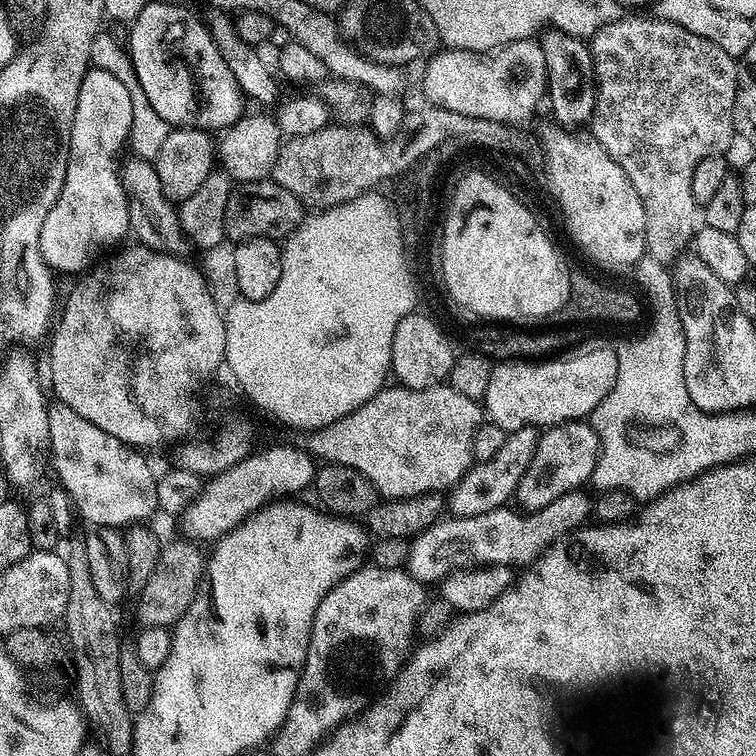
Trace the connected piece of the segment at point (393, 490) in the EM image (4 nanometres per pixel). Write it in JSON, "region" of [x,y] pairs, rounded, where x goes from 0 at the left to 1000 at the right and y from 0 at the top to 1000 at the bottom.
{"region":[[[591,507],[577,508],[571,513],[522,512],[509,511],[504,513],[500,521],[495,521],[495,526],[489,526],[479,537],[470,540],[463,548],[448,550],[442,558],[422,562],[417,569],[409,570],[413,573],[407,577],[407,587],[405,586],[406,597],[411,598],[419,610],[429,614],[451,614],[452,616],[463,616],[468,622],[474,622],[497,644],[497,649],[504,657],[515,661],[536,661],[537,659],[548,659],[549,656],[569,653],[570,651],[591,652],[603,644],[603,640],[618,627],[619,620],[627,612],[624,607],[627,579],[630,578],[631,569],[635,567],[635,562],[642,560],[643,546],[631,530],[616,526],[616,521],[606,521],[606,516],[594,513]]]}

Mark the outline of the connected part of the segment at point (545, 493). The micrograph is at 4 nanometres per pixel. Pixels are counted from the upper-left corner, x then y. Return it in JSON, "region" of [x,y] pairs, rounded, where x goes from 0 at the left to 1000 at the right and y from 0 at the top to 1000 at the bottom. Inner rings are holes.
{"region":[[[751,556],[718,567],[706,606],[701,606],[701,616],[696,616],[690,638],[685,638],[681,660],[687,671],[705,677],[717,669],[728,669],[728,664],[733,664],[733,659],[743,659],[743,653],[771,647],[782,636],[792,604],[794,581],[782,560]]]}

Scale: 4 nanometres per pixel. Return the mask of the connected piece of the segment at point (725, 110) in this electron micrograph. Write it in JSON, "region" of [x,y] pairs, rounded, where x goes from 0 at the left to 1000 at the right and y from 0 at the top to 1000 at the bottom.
{"region":[[[828,19],[820,25],[803,32],[799,37],[792,37],[787,48],[782,49],[780,62],[783,65],[783,81],[788,87],[788,139],[786,140],[786,151],[780,160],[780,177],[788,184],[792,190],[802,198],[802,204],[807,204],[807,209],[812,209],[812,214],[817,214],[817,220],[823,220],[823,225],[828,230],[828,235],[833,235],[833,246],[839,246],[839,251],[844,251],[844,262],[849,262],[849,278],[854,283],[854,333],[856,337],[864,339],[876,351],[884,352],[890,347],[898,345],[901,340],[906,337],[905,327],[914,324],[921,315],[921,304],[927,300],[929,296],[929,272],[918,262],[918,250],[913,245],[918,242],[918,225],[923,220],[923,214],[929,214],[929,209],[939,209],[940,206],[958,206],[962,202],[962,196],[967,193],[968,184],[975,184],[976,180],[976,160],[974,156],[974,128],[979,120],[979,97],[980,91],[976,89],[975,75],[960,71],[960,67],[954,62],[944,60],[944,57],[937,54],[934,50],[925,49],[923,45],[915,45],[911,40],[907,40],[903,34],[893,33],[892,29],[876,28],[868,25],[862,19]]]}

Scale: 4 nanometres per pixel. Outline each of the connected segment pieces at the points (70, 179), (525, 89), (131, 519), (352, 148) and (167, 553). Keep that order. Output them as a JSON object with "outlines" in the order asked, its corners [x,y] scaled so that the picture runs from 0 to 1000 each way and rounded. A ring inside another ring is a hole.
{"outlines":[[[[118,89],[116,95],[108,103],[108,111],[103,119],[103,132],[98,140],[98,156],[93,167],[93,188],[90,189],[87,241],[82,246],[82,257],[77,257],[66,283],[61,283],[61,294],[56,294],[53,329],[56,341],[69,353],[70,361],[110,361],[123,353],[139,335],[152,329],[160,321],[157,317],[164,311],[167,313],[171,311],[169,253],[164,250],[159,200],[165,200],[172,169],[173,132],[167,114],[140,91]]],[[[704,50],[681,53],[646,69],[604,63],[578,66],[560,86],[558,99],[565,104],[566,122],[571,128],[586,132],[586,139],[601,146],[601,151],[616,151],[622,156],[638,156],[679,167],[692,165],[692,159],[698,159],[708,151],[709,142],[721,131],[725,114],[722,71],[717,71],[717,61]]],[[[79,530],[67,533],[63,538],[66,553],[65,587],[66,614],[81,638],[83,649],[94,657],[99,676],[123,697],[167,698],[181,692],[196,689],[194,687],[208,679],[208,628],[198,619],[187,597],[161,586],[148,574],[134,569],[124,560],[116,558],[106,548],[99,548],[93,537]]],[[[448,161],[435,163],[433,169],[415,172],[415,177],[399,177],[377,184],[360,221],[358,237],[368,246],[384,251],[403,276],[417,278],[425,270],[440,270],[492,243],[521,225],[526,216],[522,202],[508,201],[496,185],[483,175],[470,175]]],[[[247,712],[228,714],[212,726],[212,735],[206,741],[206,753],[198,759],[193,775],[184,779],[185,815],[190,825],[202,825],[226,832],[246,812],[254,800],[255,791],[267,776],[272,762],[272,730],[263,718]]]]}

